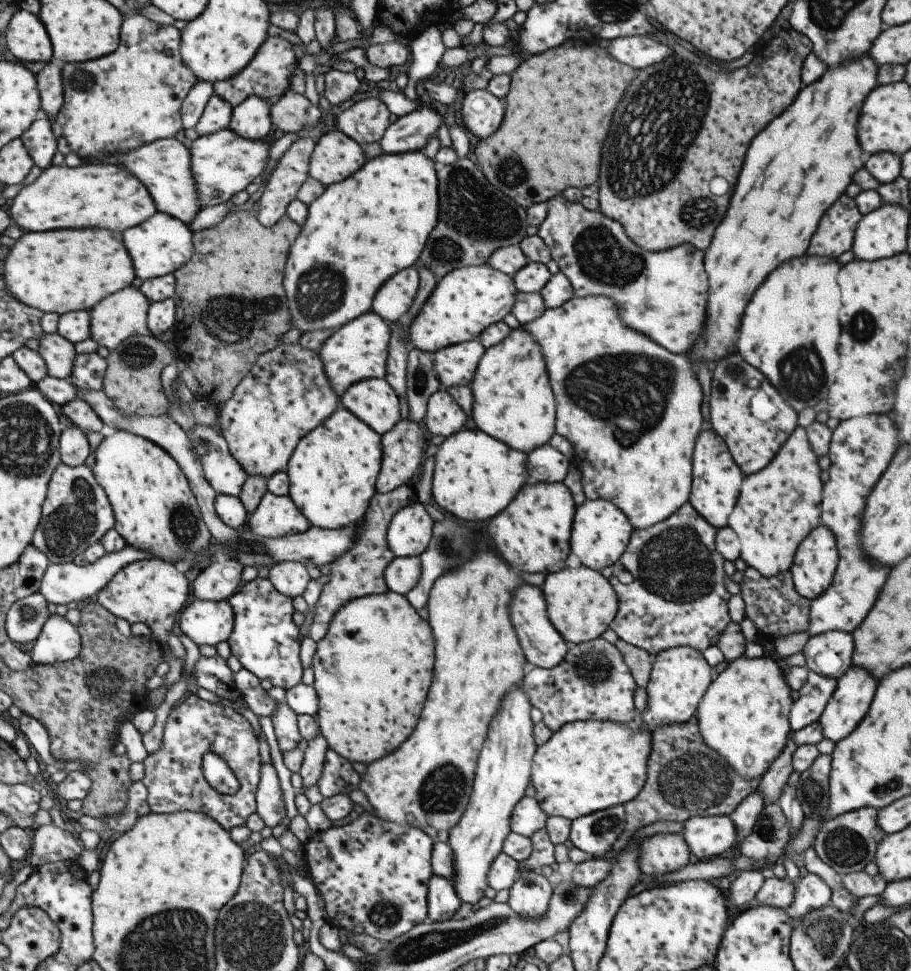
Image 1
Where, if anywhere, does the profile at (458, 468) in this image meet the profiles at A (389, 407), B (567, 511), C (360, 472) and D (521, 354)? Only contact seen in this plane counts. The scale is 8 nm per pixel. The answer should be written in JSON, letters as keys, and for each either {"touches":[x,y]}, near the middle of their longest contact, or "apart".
{"A":"apart","B":{"touches":[509,502]},"C":"apart","D":{"touches":[501,441]}}

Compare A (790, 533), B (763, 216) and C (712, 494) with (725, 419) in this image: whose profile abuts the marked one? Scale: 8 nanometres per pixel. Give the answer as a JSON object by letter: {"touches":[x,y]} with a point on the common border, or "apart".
{"A":{"touches":[774,453]},"B":{"touches":[722,356]},"C":{"touches":[727,450]}}

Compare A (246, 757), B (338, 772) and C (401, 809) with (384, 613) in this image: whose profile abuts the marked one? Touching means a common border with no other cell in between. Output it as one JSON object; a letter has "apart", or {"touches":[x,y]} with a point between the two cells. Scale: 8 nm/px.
{"A":"apart","B":{"touches":[339,755]},"C":{"touches":[425,695]}}

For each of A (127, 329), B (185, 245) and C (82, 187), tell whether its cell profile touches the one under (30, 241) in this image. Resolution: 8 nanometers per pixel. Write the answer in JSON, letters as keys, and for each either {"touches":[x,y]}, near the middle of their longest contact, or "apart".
{"A":{"touches":[110,295]},"B":{"touches":[129,254]},"C":{"touches":[76,228]}}

